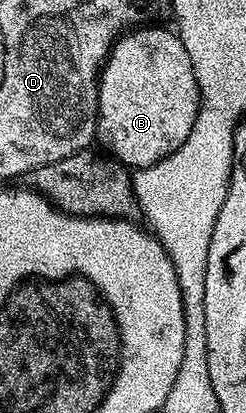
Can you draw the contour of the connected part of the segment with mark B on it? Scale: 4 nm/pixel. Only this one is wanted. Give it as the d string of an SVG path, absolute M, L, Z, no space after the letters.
M134 27L113 43L109 57L101 67L101 79L97 82L96 139L99 144L101 140L100 147L108 155L130 170L151 166L179 150L179 146L187 142L191 126L195 126L201 105L195 70L191 70L191 58L187 58L187 50L183 50L183 42L176 31L145 27Z

